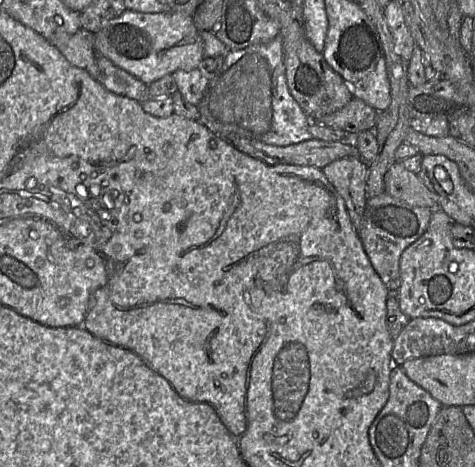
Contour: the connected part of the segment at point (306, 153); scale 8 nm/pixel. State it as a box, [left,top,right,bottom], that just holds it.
[229,136,359,170]

